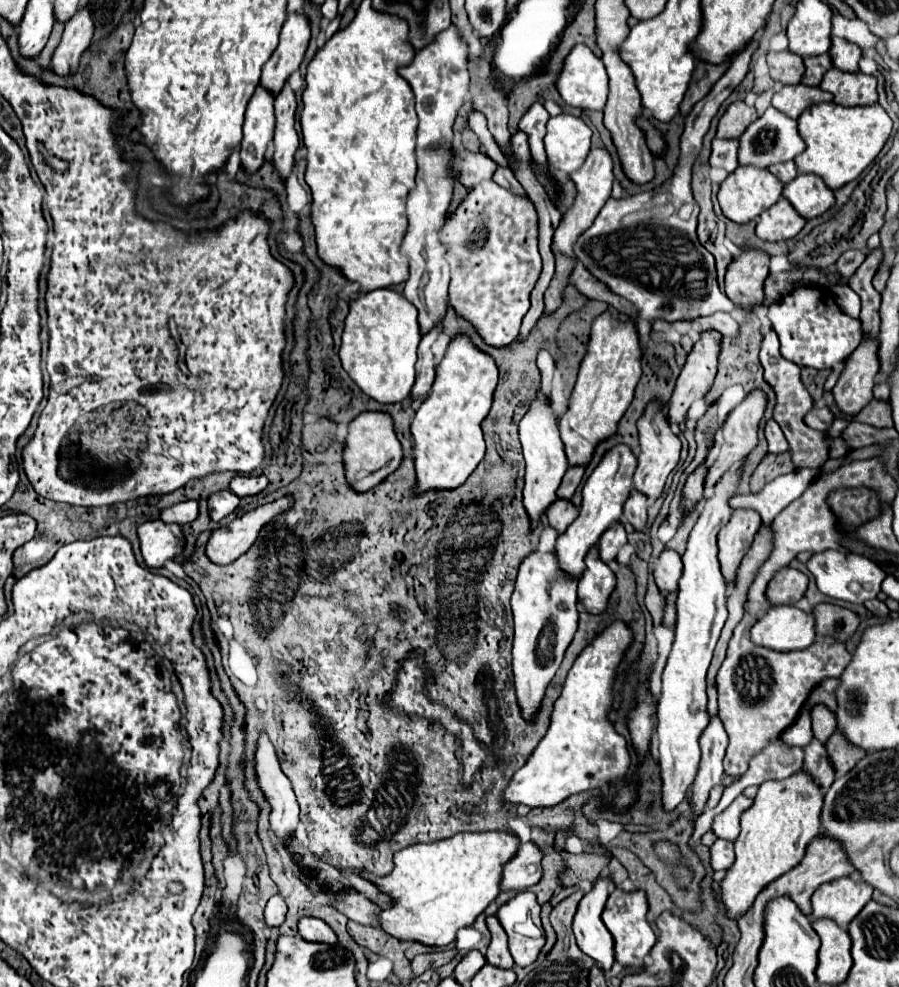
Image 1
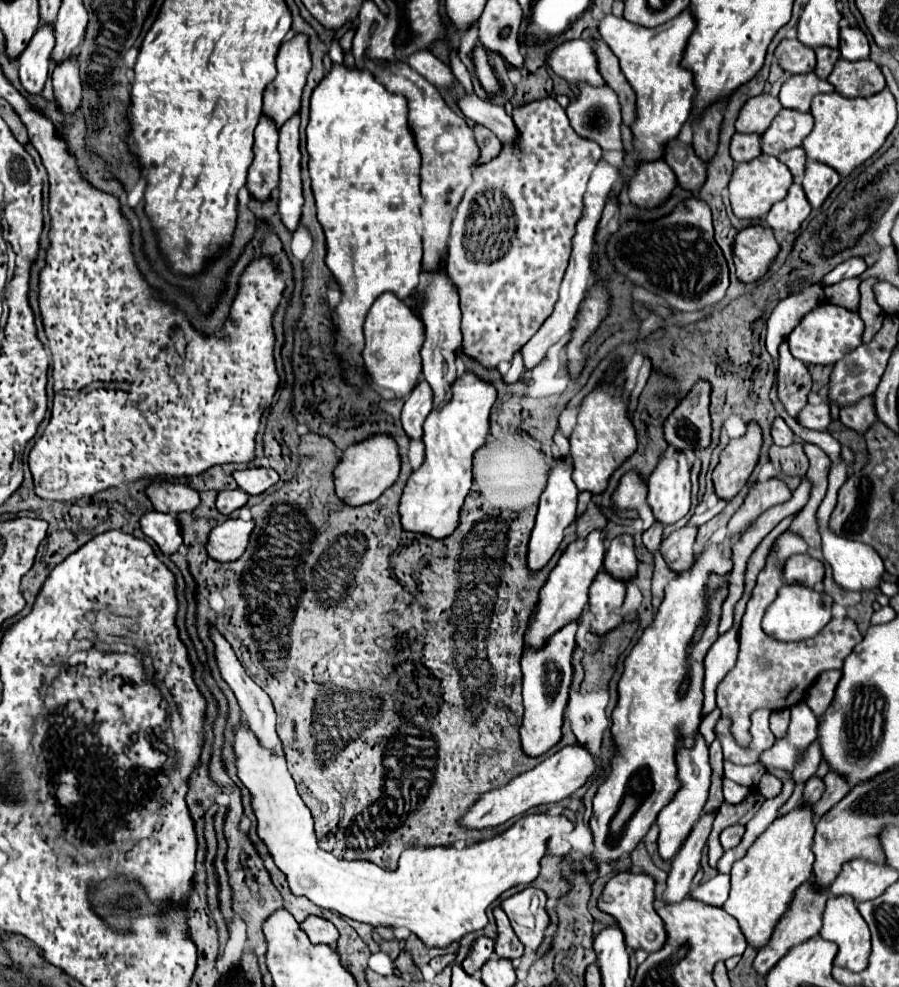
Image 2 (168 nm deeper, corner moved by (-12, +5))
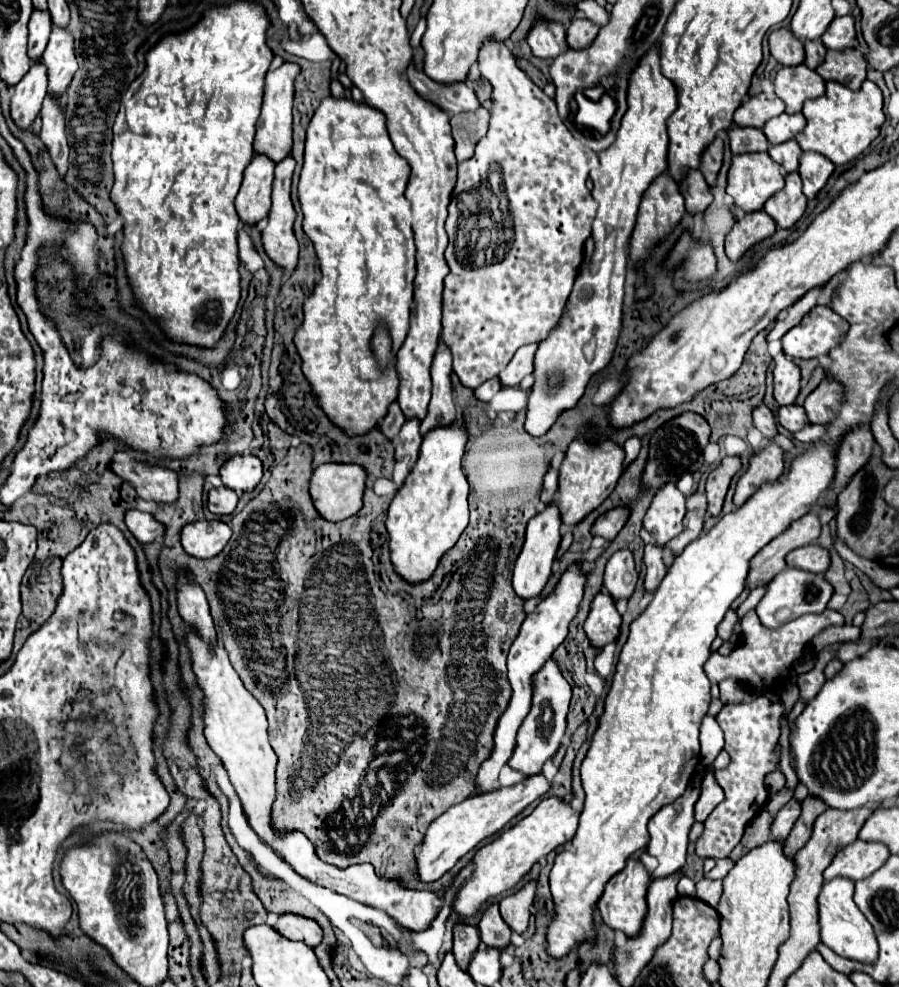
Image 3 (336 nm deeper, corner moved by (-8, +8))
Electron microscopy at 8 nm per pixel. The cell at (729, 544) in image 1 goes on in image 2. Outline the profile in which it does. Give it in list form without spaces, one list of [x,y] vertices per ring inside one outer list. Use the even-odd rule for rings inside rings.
[[[771,477],[761,483],[753,483],[749,487],[749,493],[747,493],[743,505],[735,511],[735,515],[731,517],[731,521],[727,525],[729,537],[735,537],[749,523],[753,523],[761,513],[765,513],[769,507],[779,505],[787,499],[791,499],[791,489],[787,487],[785,481],[781,481],[777,477]]]

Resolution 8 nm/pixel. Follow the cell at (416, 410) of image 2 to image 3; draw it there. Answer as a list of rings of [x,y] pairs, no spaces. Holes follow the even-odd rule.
[[[407,418],[401,432],[399,432],[399,444],[395,446],[397,460],[409,458],[411,464],[417,460],[419,446],[421,446],[421,432],[419,432],[421,420],[419,418]]]

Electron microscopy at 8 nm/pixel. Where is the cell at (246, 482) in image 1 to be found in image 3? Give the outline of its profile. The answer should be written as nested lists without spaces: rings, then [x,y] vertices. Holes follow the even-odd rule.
[[[233,456],[221,468],[221,480],[235,492],[251,492],[263,478],[263,462],[253,456]]]

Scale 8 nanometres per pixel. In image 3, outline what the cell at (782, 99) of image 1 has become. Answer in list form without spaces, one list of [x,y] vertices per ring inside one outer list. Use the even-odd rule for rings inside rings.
[[[805,64],[783,66],[775,76],[775,94],[785,102],[787,114],[797,114],[807,98],[817,98],[825,92],[825,80]]]

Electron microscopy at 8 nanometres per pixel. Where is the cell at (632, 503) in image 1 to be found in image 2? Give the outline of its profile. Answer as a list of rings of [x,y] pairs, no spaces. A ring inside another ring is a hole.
[[[655,523],[649,531],[643,533],[643,545],[645,545],[651,553],[659,551],[661,541],[663,541],[663,525],[657,525],[657,523]]]

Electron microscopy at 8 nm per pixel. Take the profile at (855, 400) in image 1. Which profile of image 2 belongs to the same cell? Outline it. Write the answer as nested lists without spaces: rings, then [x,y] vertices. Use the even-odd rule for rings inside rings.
[[[867,397],[865,401],[861,401],[861,405],[853,405],[853,409],[841,409],[839,419],[845,427],[865,435],[867,429],[877,421],[873,413],[873,399]]]

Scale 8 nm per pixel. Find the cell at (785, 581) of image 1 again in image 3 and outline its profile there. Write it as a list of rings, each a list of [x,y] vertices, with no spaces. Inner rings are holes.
[[[815,544],[791,550],[785,560],[787,560],[789,568],[809,570],[813,574],[821,574],[829,568],[829,552],[821,546],[815,546]]]

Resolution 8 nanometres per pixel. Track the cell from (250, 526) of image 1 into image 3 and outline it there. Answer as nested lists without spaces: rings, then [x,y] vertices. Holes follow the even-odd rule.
[[[199,520],[183,526],[181,542],[187,554],[195,558],[215,558],[233,536],[229,524],[221,520]]]

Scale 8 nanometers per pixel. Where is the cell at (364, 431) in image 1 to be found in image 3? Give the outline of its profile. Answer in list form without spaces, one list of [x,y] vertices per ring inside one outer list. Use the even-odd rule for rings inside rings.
[[[321,464],[315,468],[313,478],[311,478],[311,498],[319,514],[331,522],[345,520],[353,514],[359,512],[363,504],[363,494],[365,494],[365,482],[367,482],[367,470],[357,464]]]

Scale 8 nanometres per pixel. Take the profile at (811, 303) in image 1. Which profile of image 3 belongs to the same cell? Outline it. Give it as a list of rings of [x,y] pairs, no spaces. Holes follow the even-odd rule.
[[[817,304],[781,338],[783,352],[791,358],[819,358],[837,348],[847,332],[849,322],[845,318],[837,316],[829,306]]]

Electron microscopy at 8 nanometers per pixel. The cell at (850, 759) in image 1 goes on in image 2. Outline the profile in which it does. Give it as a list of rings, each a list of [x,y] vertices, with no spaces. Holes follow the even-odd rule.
[[[827,773],[825,779],[823,779],[823,783],[825,783],[825,793],[813,805],[813,815],[815,817],[825,815],[833,805],[837,805],[849,793],[849,785],[845,785],[845,781],[839,781],[837,773]]]

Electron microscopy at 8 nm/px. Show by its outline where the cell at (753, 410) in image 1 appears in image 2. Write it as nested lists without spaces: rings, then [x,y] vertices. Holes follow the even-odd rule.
[[[749,423],[747,433],[741,439],[731,439],[721,451],[721,461],[713,471],[715,493],[719,499],[731,501],[741,491],[757,465],[761,443],[763,439],[759,425]]]

